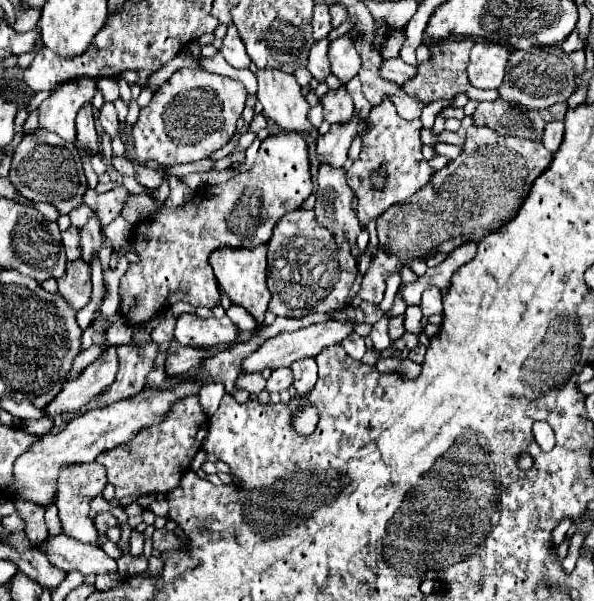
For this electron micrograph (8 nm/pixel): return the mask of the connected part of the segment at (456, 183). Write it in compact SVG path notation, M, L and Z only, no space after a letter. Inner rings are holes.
M469 127L463 153L445 169L437 171L427 187L407 203L391 205L377 217L379 251L363 277L359 297L379 305L385 293L385 279L415 259L429 259L433 253L451 253L467 241L481 241L485 235L509 223L523 205L533 181L551 165L553 153L541 143L517 137L499 137L487 127Z

